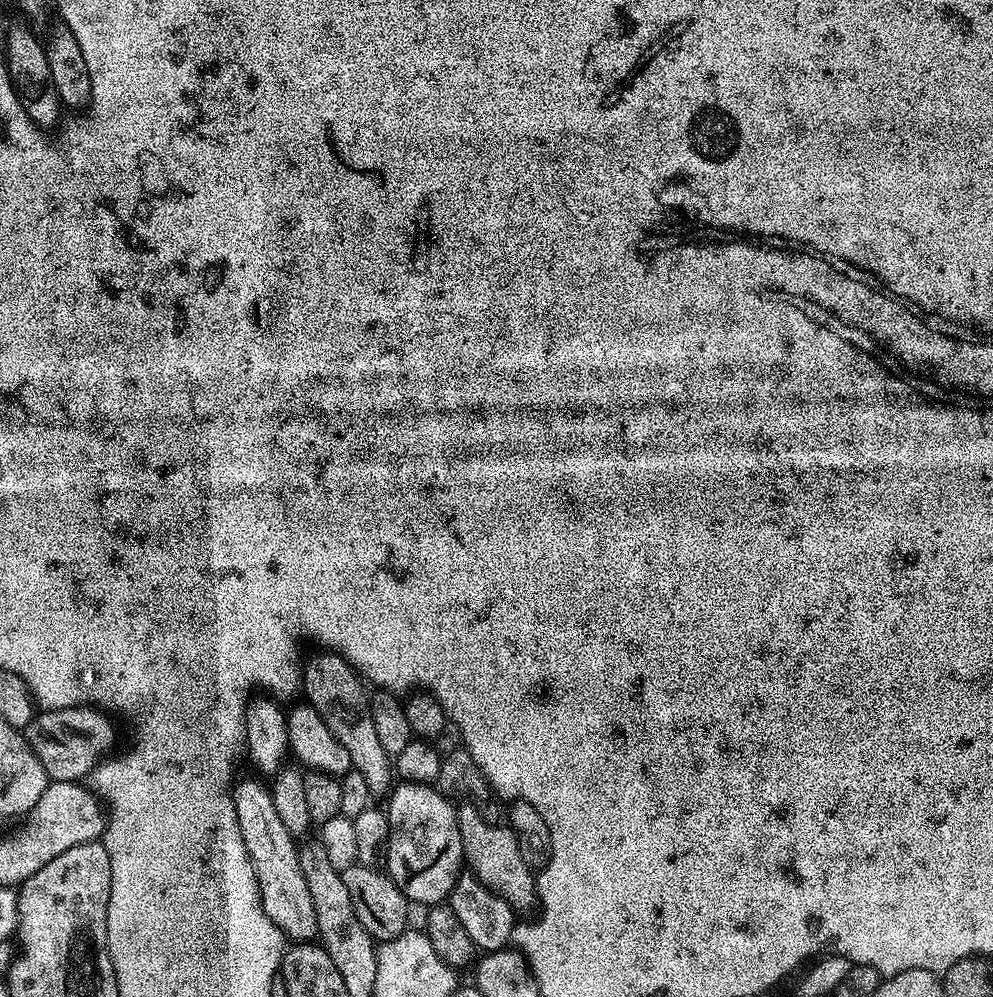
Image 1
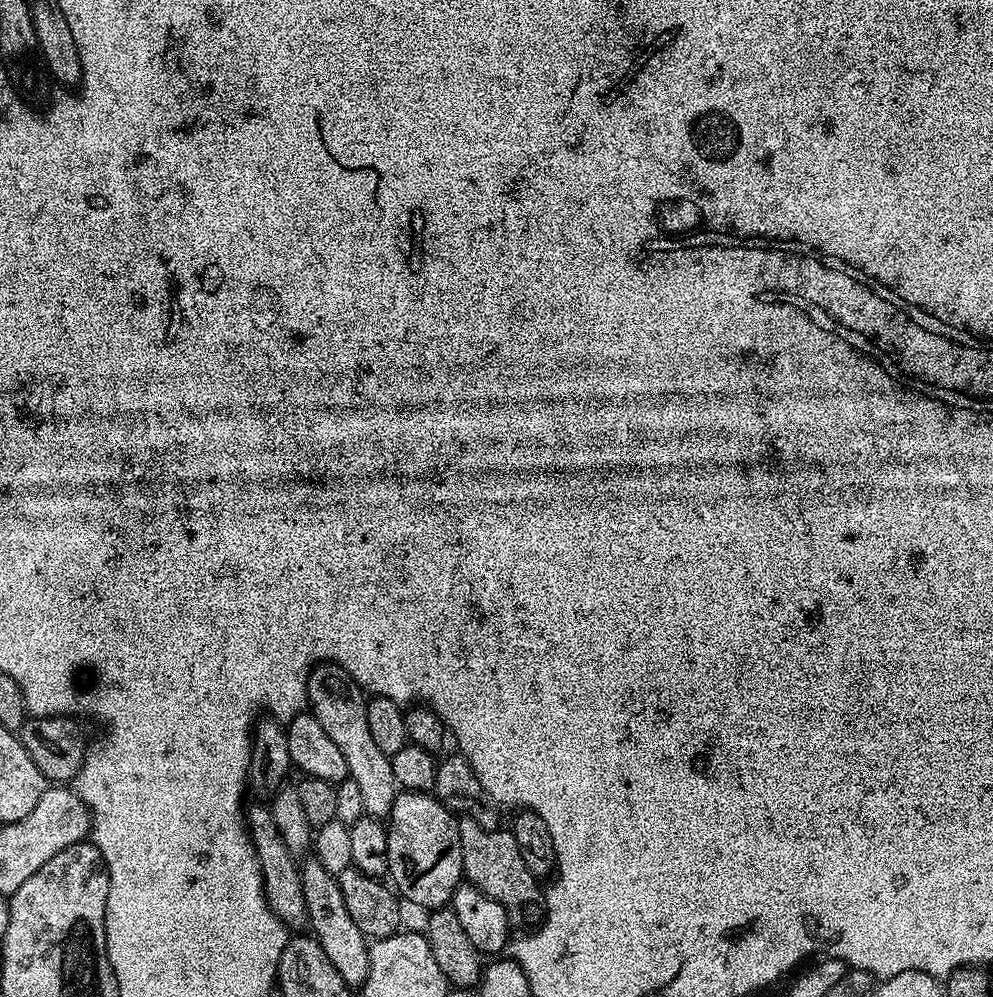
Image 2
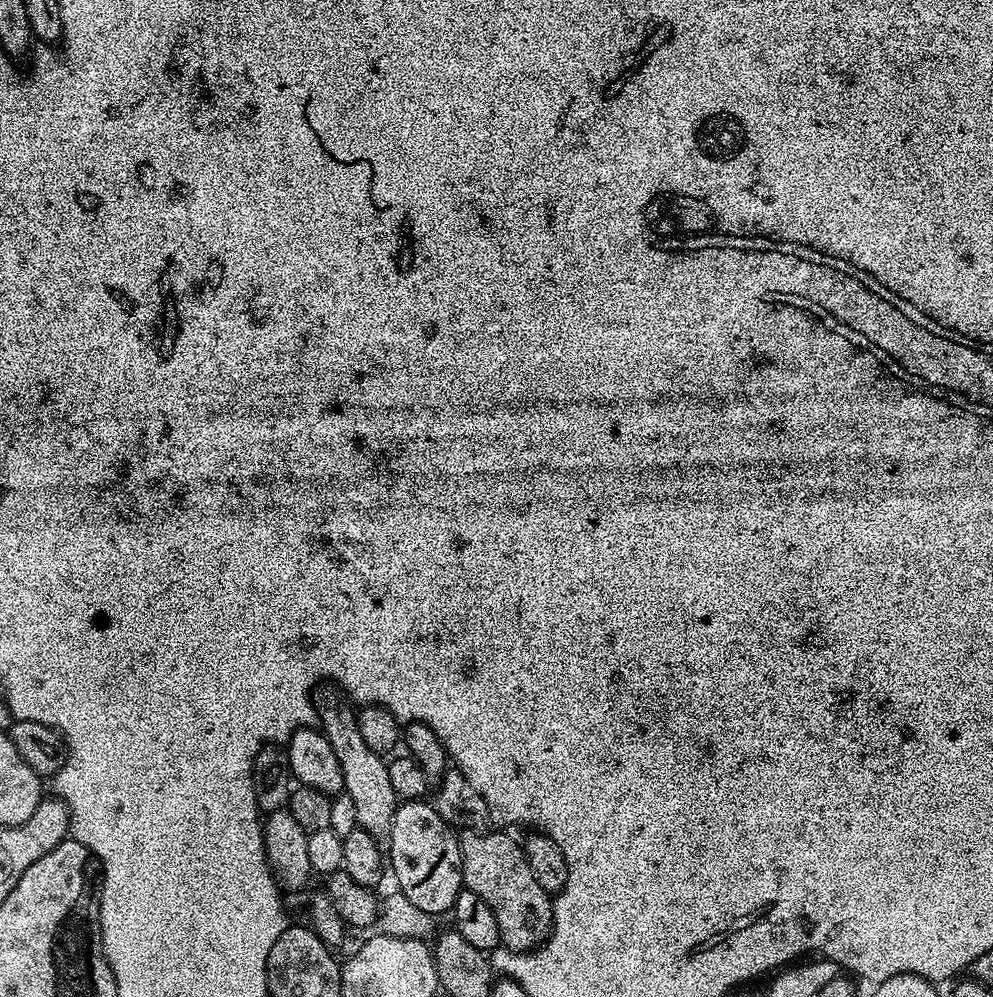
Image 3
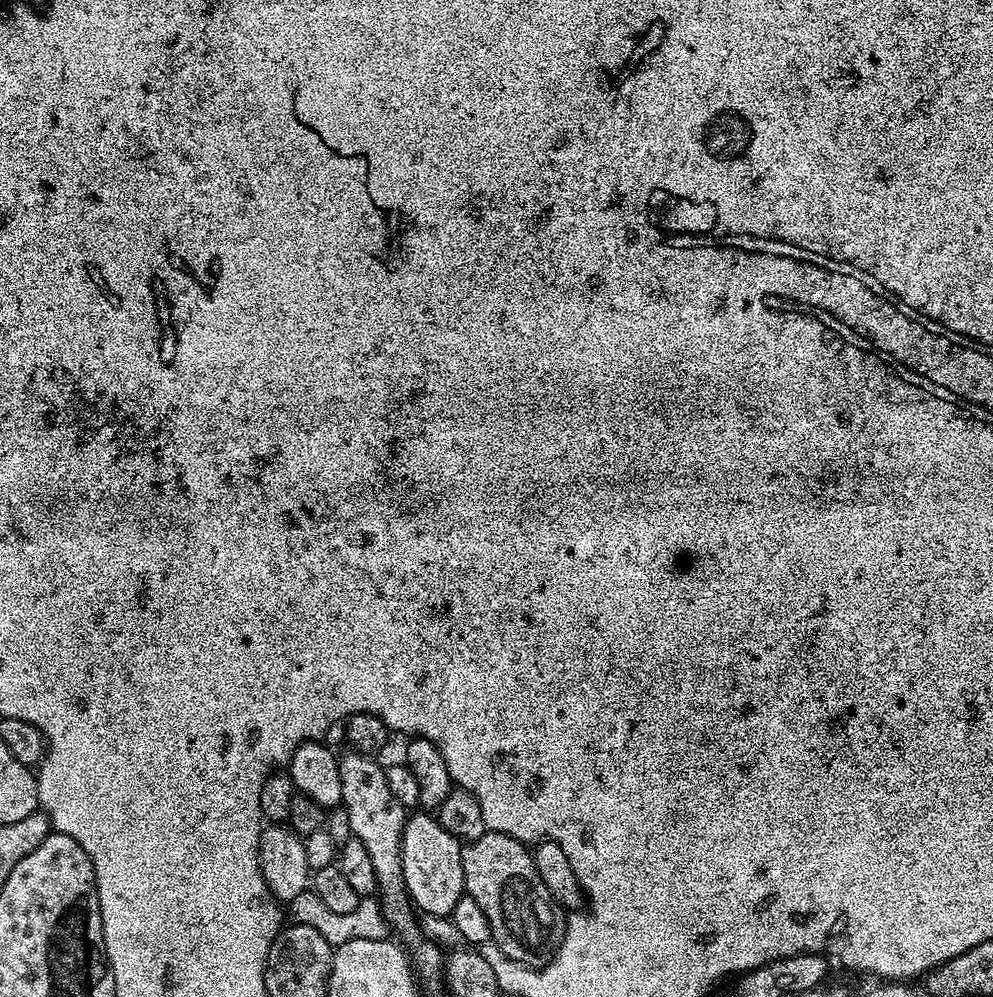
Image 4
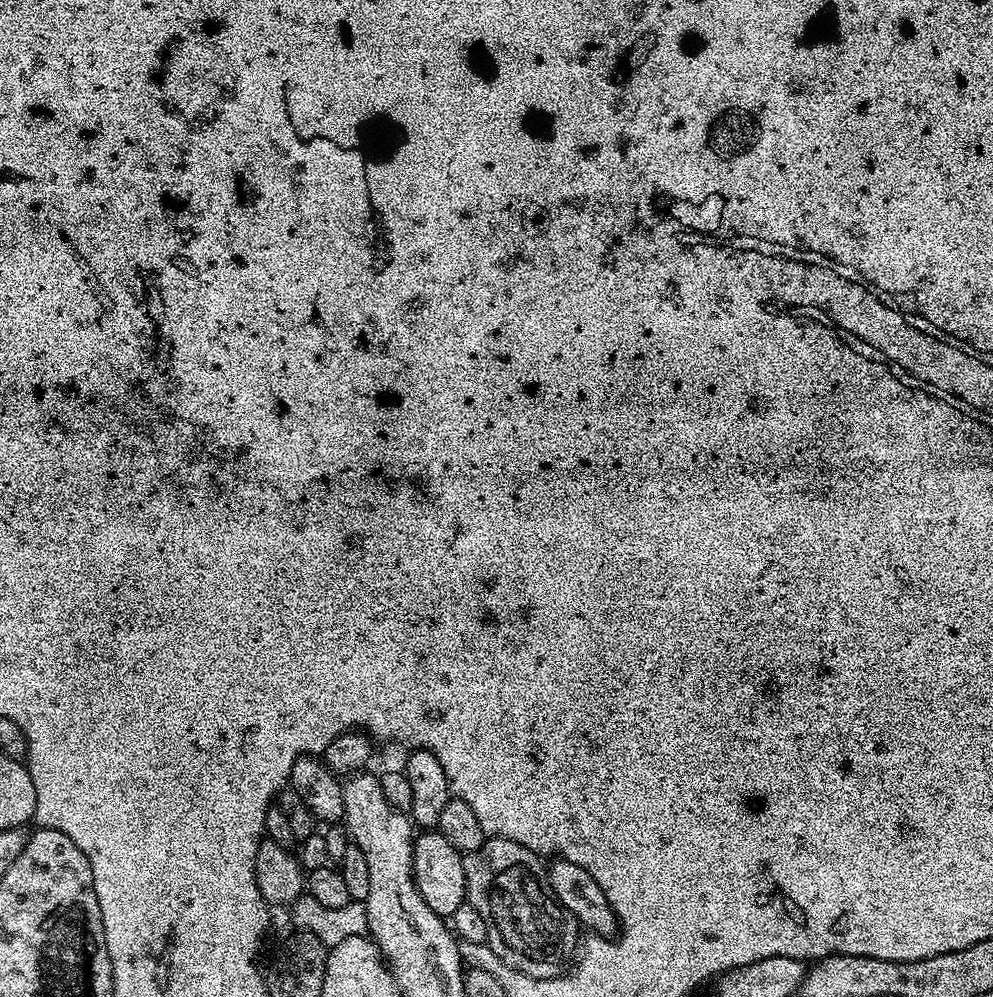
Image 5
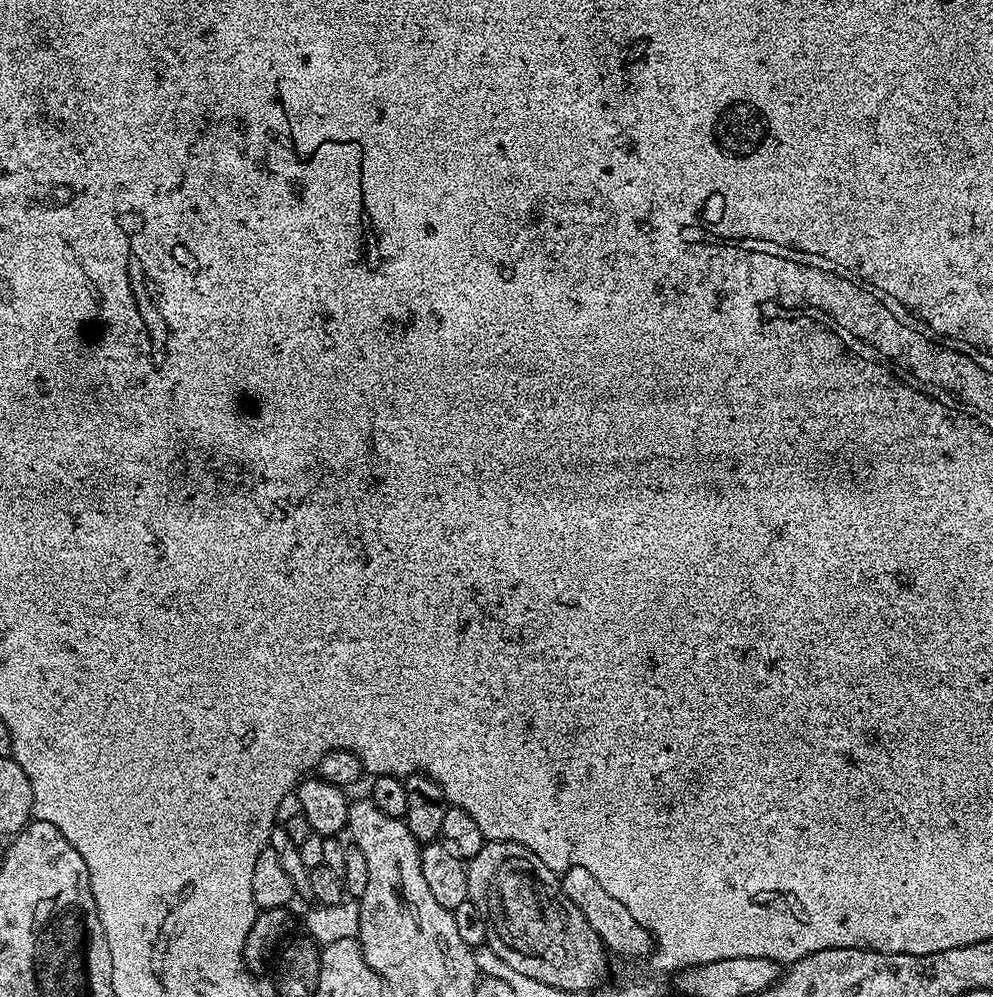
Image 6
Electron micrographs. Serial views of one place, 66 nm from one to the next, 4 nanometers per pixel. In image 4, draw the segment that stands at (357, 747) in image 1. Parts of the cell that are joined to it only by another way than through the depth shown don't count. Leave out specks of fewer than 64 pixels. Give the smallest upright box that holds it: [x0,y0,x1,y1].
[339,750,417,932]

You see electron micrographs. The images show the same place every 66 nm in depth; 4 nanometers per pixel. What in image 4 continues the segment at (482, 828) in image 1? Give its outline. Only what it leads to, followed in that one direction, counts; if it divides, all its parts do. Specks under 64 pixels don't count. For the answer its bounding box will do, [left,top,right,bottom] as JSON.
[460,830,566,970]

